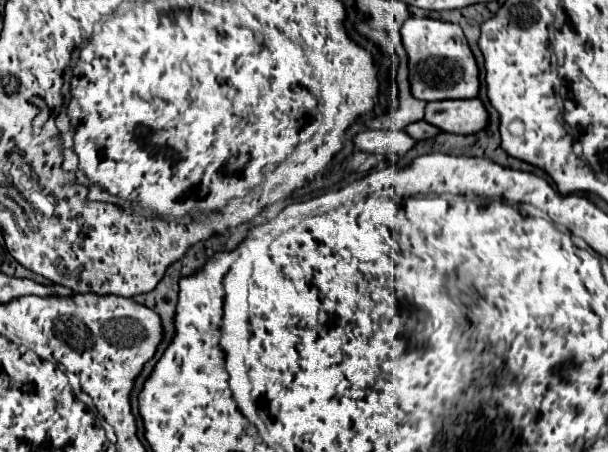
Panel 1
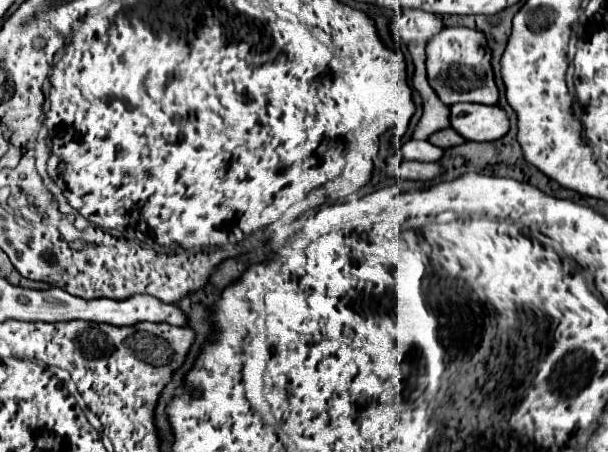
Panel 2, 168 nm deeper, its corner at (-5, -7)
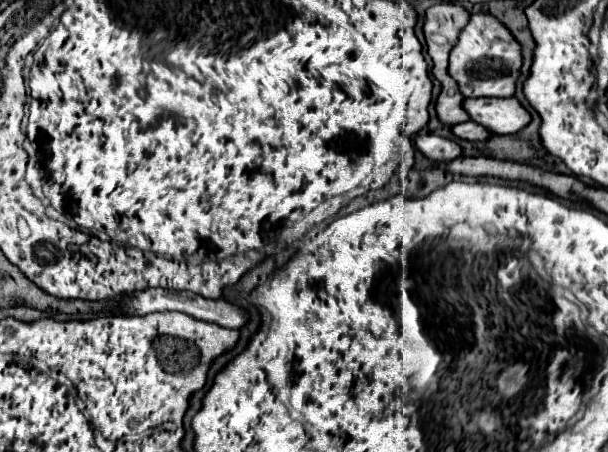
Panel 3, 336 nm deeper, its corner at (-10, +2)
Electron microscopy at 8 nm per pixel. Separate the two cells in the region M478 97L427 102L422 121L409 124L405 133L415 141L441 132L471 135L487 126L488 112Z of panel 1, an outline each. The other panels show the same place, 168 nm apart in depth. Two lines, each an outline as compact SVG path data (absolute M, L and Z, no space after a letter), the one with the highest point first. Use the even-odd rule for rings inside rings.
M478 97L427 102L423 119L441 132L471 135L487 126L488 112Z
M422 119L422 121L409 124L408 127L405 127L405 133L409 134L409 137L412 137L415 141L420 141L427 138L433 138L433 136L440 134L441 130Z

